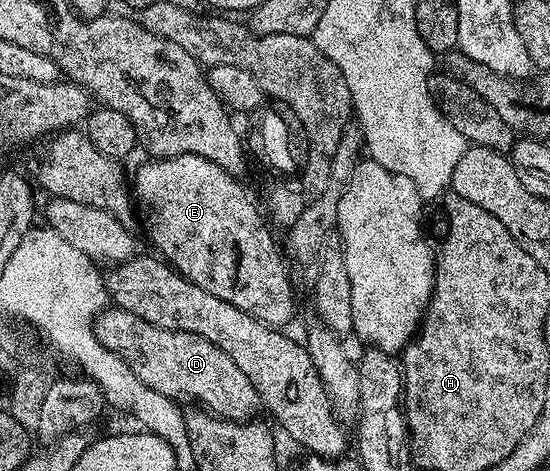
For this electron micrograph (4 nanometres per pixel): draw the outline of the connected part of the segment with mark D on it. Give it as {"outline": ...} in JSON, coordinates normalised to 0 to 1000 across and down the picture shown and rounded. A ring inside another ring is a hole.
{"outline":[[[211,654],[185,658],[169,682],[169,703],[184,735],[215,752],[271,828],[296,832],[296,841],[316,849],[338,845],[338,856],[356,858],[411,896],[465,890],[467,870],[476,868],[467,828],[456,807],[442,798],[427,764],[369,713],[282,696],[282,688],[267,688],[267,679],[253,679],[253,671],[238,671],[238,662]]]}

